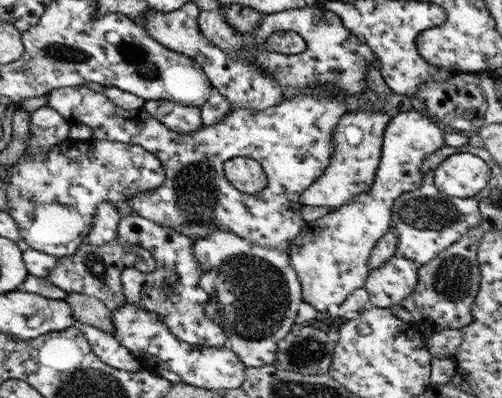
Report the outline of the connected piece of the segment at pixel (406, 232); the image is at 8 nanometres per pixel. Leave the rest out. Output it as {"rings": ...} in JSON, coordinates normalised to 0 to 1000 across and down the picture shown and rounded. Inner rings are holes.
{"rings":[[[884,367],[865,384],[853,387],[841,405],[841,460],[833,475],[803,485],[785,503],[781,518],[781,570],[793,595],[793,638],[839,666],[863,653],[869,641],[888,628],[924,595],[940,573],[958,558],[956,505],[964,505],[966,480],[946,492],[920,500],[896,495],[880,485],[865,465],[869,422],[896,389],[908,384],[912,369]]]}

